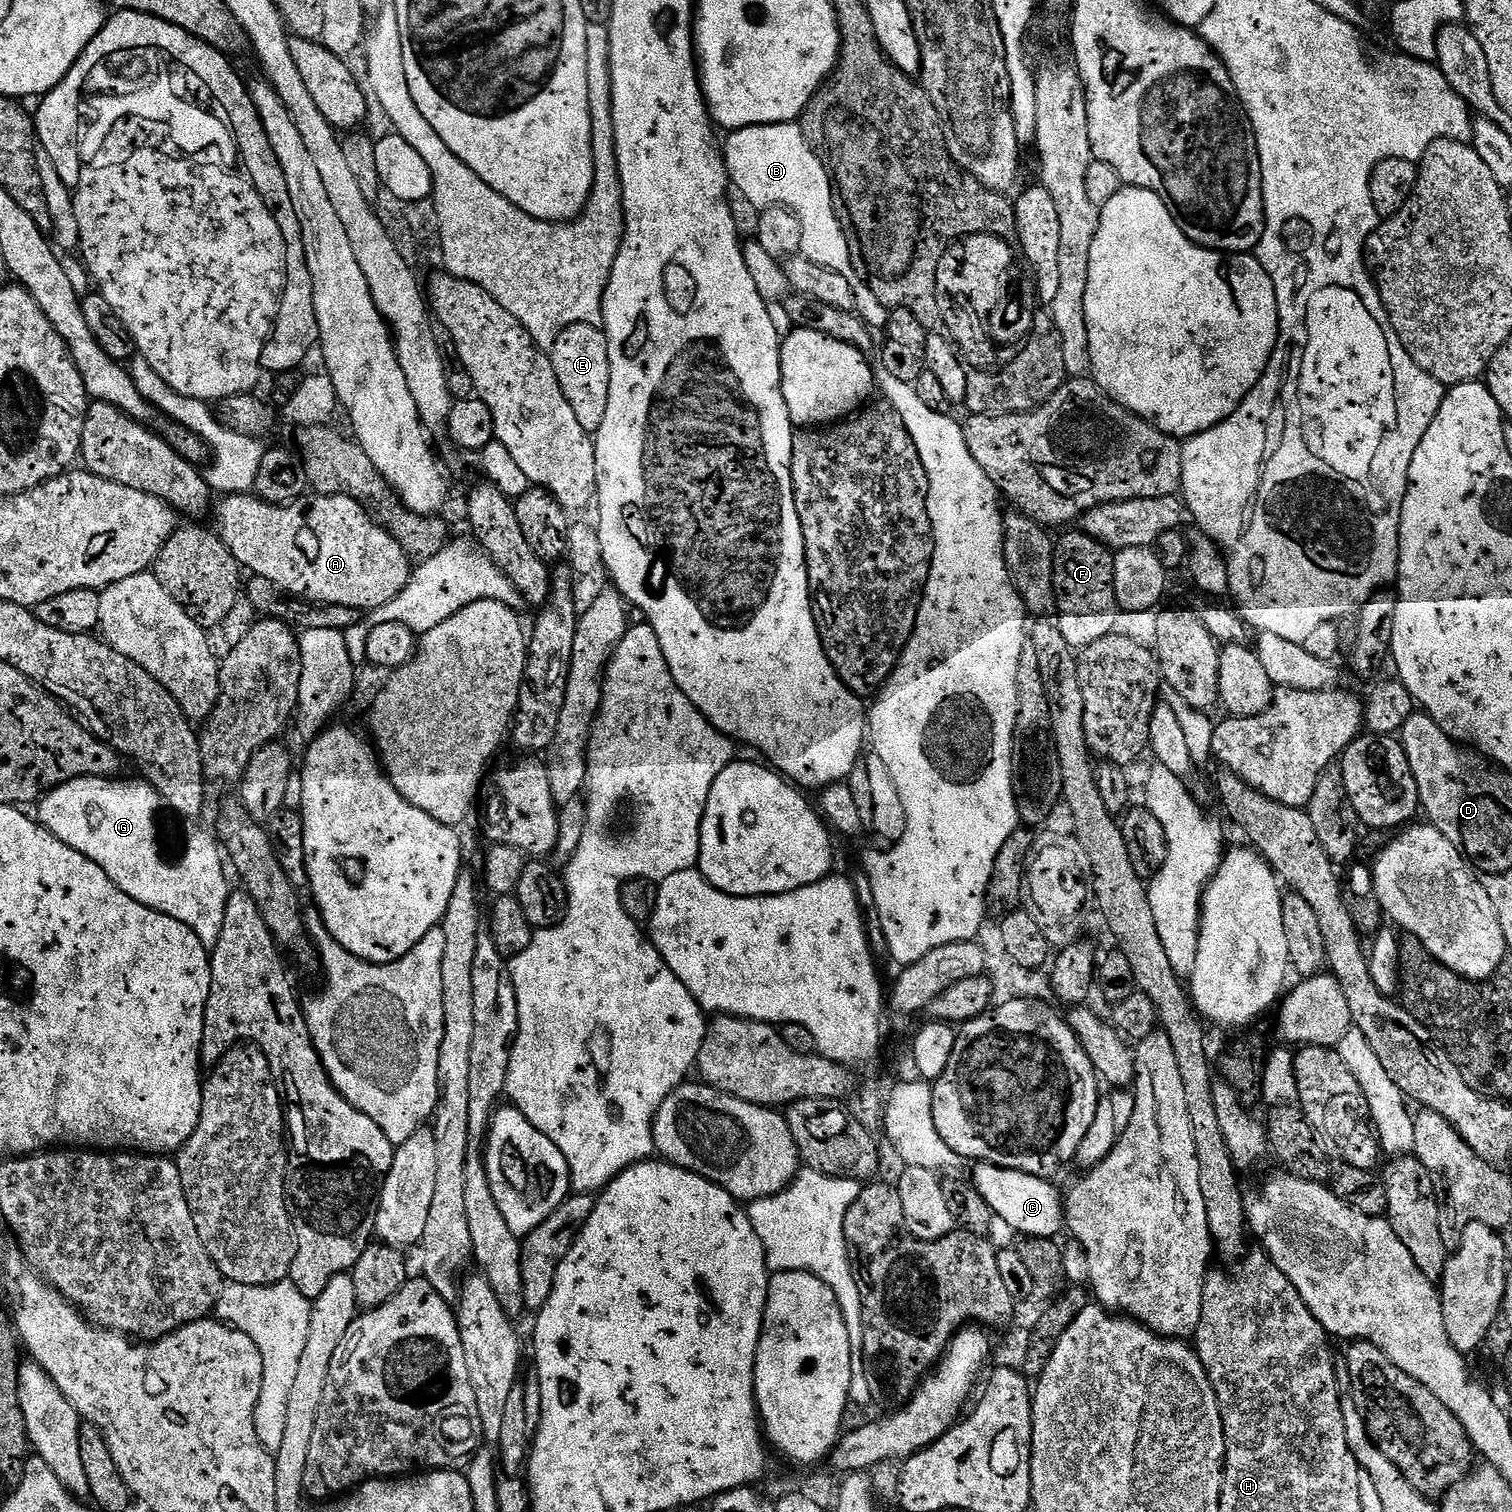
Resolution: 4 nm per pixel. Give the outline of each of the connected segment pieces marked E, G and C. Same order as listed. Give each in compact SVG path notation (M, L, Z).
M575 324L562 330L550 359L558 386L562 386L562 394L566 394L566 402L570 402L582 430L595 434L602 426L602 418L606 418L606 402L610 398L610 354L603 331L589 324Z
M73 776L70 782L57 784L54 790L43 793L38 801L40 825L50 830L58 842L66 842L70 850L78 850L78 854L102 866L102 870L106 870L106 878L110 878L118 890L130 894L134 902L142 902L142 906L158 910L170 918L178 918L178 922L190 926L190 930L198 934L202 946L211 950L222 934L222 918L226 918L226 902L230 891L228 876L224 873L226 860L215 835L211 831L190 833L188 853L185 856L183 853L169 868L164 868L164 864L156 860L156 844L152 844L152 808L162 808L160 795L143 778L124 779Z
M983 1162L975 1165L976 1173L970 1176L971 1183L978 1194L989 1204L993 1217L1004 1224L1009 1224L1014 1231L1025 1236L1059 1237L1060 1227L1066 1224L1064 1215L1065 1201L1056 1193L1056 1188L1043 1176L1031 1176L1018 1170L999 1168L996 1164Z

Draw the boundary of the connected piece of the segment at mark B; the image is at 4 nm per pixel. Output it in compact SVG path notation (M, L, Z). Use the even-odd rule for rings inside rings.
M799 123L755 124L729 131L727 136L728 141L723 141L722 151L731 187L735 191L737 188L756 210L789 208L802 226L802 255L810 262L818 262L818 266L826 266L842 274L842 278L850 282L857 305L869 303L872 291L852 267L847 238L840 219L834 214L832 178L825 173L823 162L806 142Z

